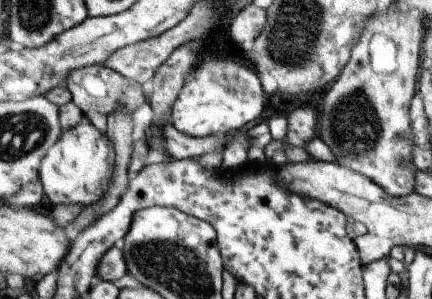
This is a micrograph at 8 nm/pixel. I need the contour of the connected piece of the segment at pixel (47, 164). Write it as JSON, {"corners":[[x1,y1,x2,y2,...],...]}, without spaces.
{"corners":[[92,122,79,123,75,129,63,131,61,139,49,149,41,161,40,182,49,206,93,205,101,201,111,187,116,172,116,150,111,139]]}

